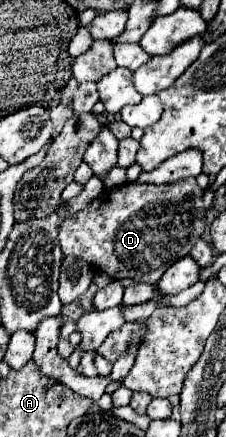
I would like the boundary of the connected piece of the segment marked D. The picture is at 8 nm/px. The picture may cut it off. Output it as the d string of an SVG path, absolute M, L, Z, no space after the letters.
M195 177L153 185L153 183L125 183L121 187L109 189L101 193L91 205L83 211L67 215L59 223L59 243L65 255L79 257L87 261L95 269L107 273L113 279L131 277L133 281L143 281L157 285L161 275L181 257L187 257L191 245L203 235L205 231L205 211L203 211L203 189L197 185Z

